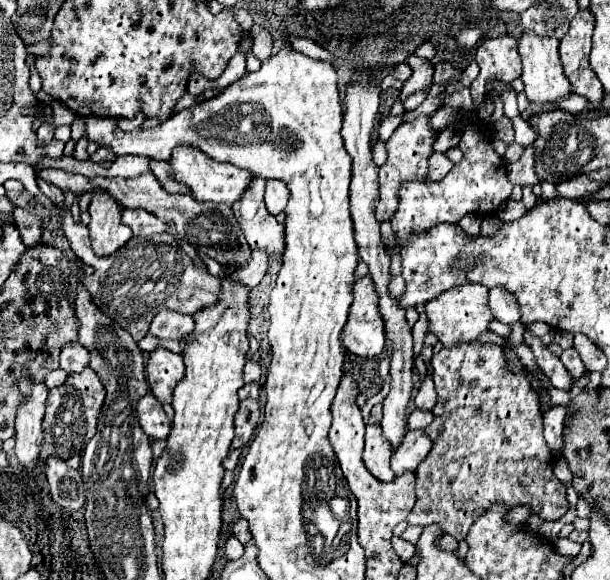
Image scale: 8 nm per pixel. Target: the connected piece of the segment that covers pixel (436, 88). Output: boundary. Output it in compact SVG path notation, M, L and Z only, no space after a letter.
M433 83L425 101L414 111L405 112L403 120L411 122L413 119L416 119L421 115L430 115L442 105L444 95L445 87L443 85Z

